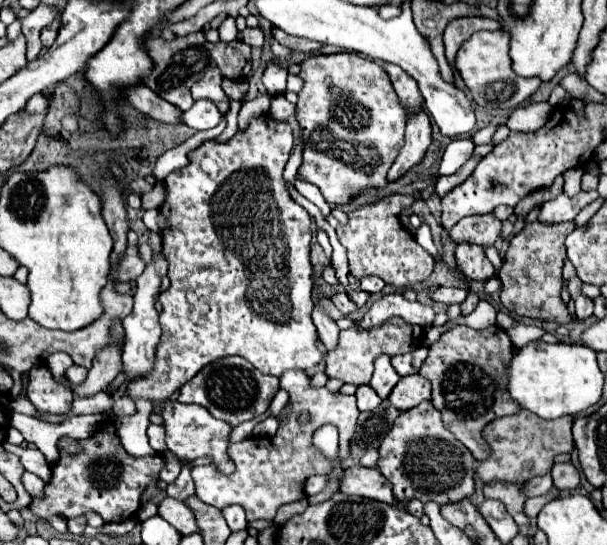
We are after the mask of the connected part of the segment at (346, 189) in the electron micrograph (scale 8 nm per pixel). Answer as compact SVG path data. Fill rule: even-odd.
M335 53L304 59L298 75L304 81L296 103L296 119L304 139L298 177L316 185L330 205L348 205L364 189L382 189L386 173L404 145L406 127L406 111L386 71L372 59ZM346 97L354 101L342 101Z

